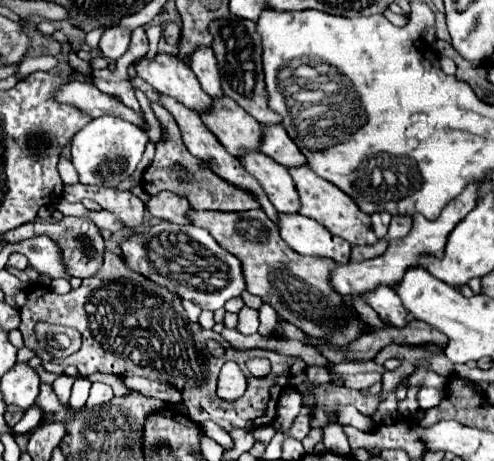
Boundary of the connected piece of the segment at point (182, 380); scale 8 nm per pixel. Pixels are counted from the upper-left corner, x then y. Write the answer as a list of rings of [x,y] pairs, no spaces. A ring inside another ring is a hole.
[[[113,252],[105,254],[103,268],[97,272],[97,276],[85,278],[83,284],[77,290],[71,290],[69,294],[61,296],[53,290],[29,290],[27,302],[19,312],[21,312],[21,330],[25,346],[35,350],[35,356],[41,358],[41,366],[47,372],[63,374],[63,370],[69,364],[75,364],[83,376],[103,372],[123,378],[143,376],[149,380],[165,382],[183,392],[183,402],[189,410],[191,420],[197,422],[213,420],[223,430],[231,428],[255,430],[259,426],[265,426],[275,420],[277,398],[287,384],[295,386],[299,392],[307,390],[303,360],[295,356],[283,356],[273,350],[271,372],[265,378],[255,378],[253,374],[249,374],[245,364],[239,364],[239,368],[247,376],[245,394],[237,400],[219,398],[217,376],[227,358],[223,360],[211,358],[205,342],[209,338],[223,342],[221,334],[217,334],[215,330],[205,330],[199,324],[191,322],[187,318],[187,312],[183,312],[179,296],[173,296],[173,292],[169,292],[167,288],[161,288],[153,280],[133,272],[127,266],[127,262]],[[37,322],[77,328],[83,336],[81,352],[75,352],[75,356],[69,358],[53,358],[51,354],[41,350],[37,346],[37,338],[33,332]]]

